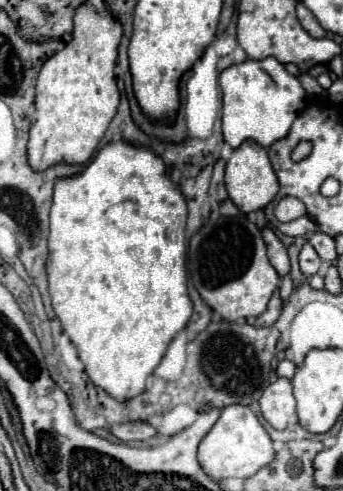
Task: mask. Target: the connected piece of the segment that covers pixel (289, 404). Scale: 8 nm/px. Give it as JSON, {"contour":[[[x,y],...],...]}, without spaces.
{"contour":[[[277,378],[273,384],[269,384],[263,390],[259,406],[263,418],[275,430],[283,430],[289,424],[289,418],[295,414],[295,396],[291,380]]]}

